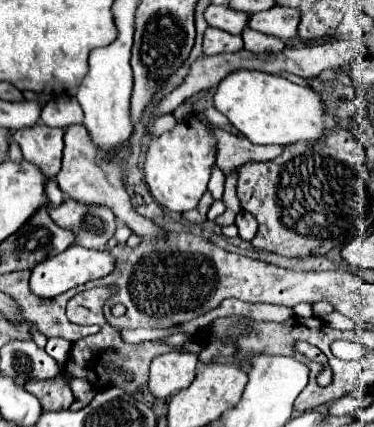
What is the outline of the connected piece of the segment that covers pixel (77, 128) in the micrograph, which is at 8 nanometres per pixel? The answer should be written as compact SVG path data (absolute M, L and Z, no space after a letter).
M71 124L65 128L65 150L63 150L63 166L57 174L57 184L61 188L61 192L65 196L69 196L75 202L81 204L97 204L97 206L107 206L117 220L125 222L133 234L141 236L141 238L163 238L167 236L167 232L163 228L159 228L153 220L141 216L133 204L131 198L127 194L127 186L123 182L123 174L125 174L125 164L131 156L131 144L121 146L119 154L111 156L109 160L103 158L101 150L93 144L87 128L83 124Z

